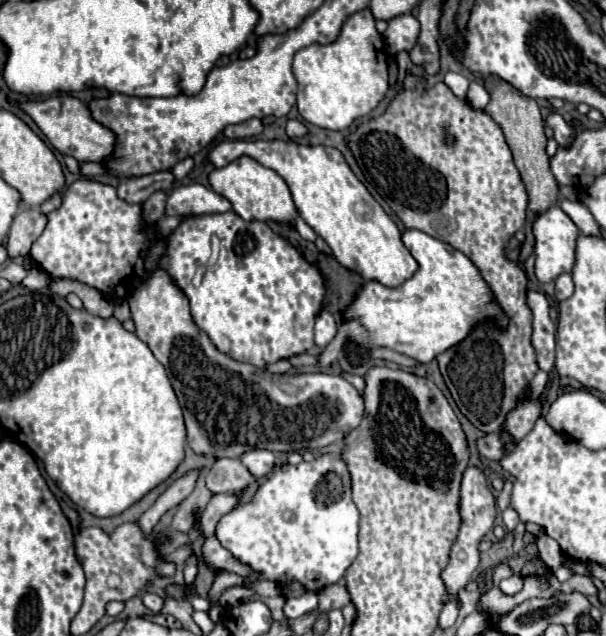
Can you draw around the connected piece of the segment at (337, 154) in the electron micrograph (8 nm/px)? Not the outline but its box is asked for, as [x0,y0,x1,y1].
[208,140,416,286]

